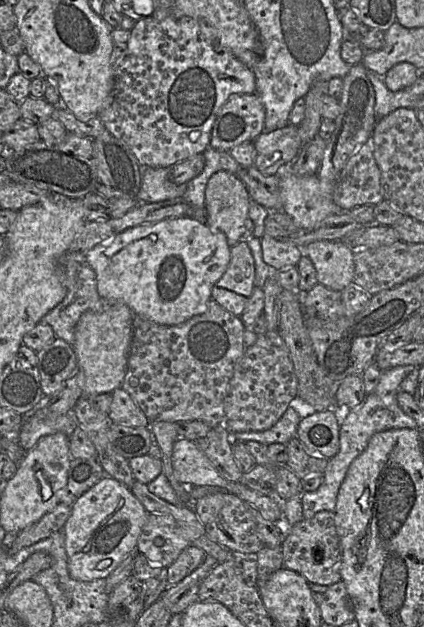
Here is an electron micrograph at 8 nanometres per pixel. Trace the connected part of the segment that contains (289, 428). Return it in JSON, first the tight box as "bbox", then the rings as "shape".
{"bbox":[232,406,301,446],"shape":[[[289,406],[282,417],[268,430],[232,434],[233,442],[256,441],[268,446],[272,443],[287,444],[297,437],[297,428],[301,417]]]}

